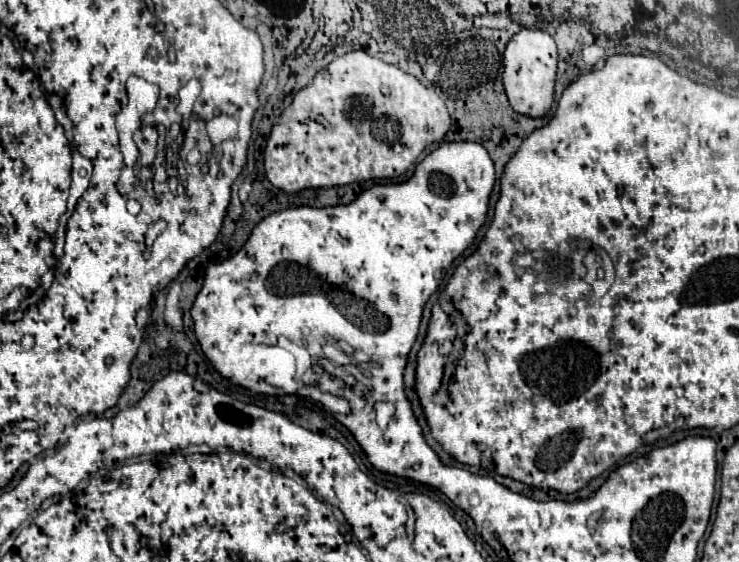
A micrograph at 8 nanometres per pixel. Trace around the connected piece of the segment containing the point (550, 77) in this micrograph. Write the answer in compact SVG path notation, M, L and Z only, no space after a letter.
M523 28L519 34L511 38L507 50L503 54L505 74L503 84L511 108L517 114L525 114L531 118L545 116L555 98L555 76L557 76L557 46L555 40L543 30L527 30Z

